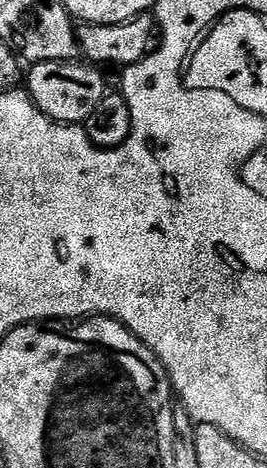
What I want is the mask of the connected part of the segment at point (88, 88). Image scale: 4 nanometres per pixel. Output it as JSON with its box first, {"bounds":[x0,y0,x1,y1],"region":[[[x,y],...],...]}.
{"bounds":[25,61,109,124],"region":[[[45,61],[34,64],[30,70],[25,75],[25,90],[35,102],[35,107],[41,109],[41,113],[49,116],[54,123],[86,124],[89,113],[101,105],[104,95],[109,91],[109,87],[103,84],[103,75],[99,72],[102,70],[86,61]]]}

